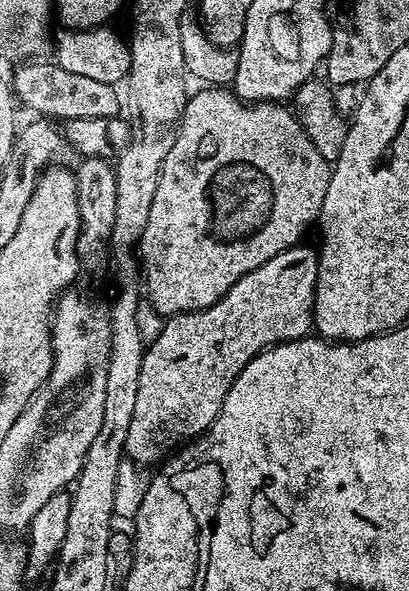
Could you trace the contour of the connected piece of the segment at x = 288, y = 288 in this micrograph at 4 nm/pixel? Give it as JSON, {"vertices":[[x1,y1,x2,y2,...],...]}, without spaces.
{"vertices":[[305,245,287,247,282,253,270,257,270,261,266,261,258,269,254,269,250,273,246,273,242,276,214,305,210,305,201,311,187,311,181,315,171,316,171,318,165,322,162,333,159,334,158,339,153,343,147,344,144,352,144,360,142,361,142,377,138,381,137,400,134,401,134,413,131,417,125,445,125,456,129,460,142,467,148,467,148,464,158,460,158,462,161,462,168,454,177,450,182,444,202,435,207,431,208,426,218,417,220,402,226,397,226,393,230,393,230,385,234,385,238,373,242,373,242,369,246,369,246,365,255,355,262,353,267,347,276,346,277,343,289,343,295,339,303,339,313,330,312,306,314,305,314,293,316,292,316,282,318,281,318,261,320,257,315,246,304,246]]}

